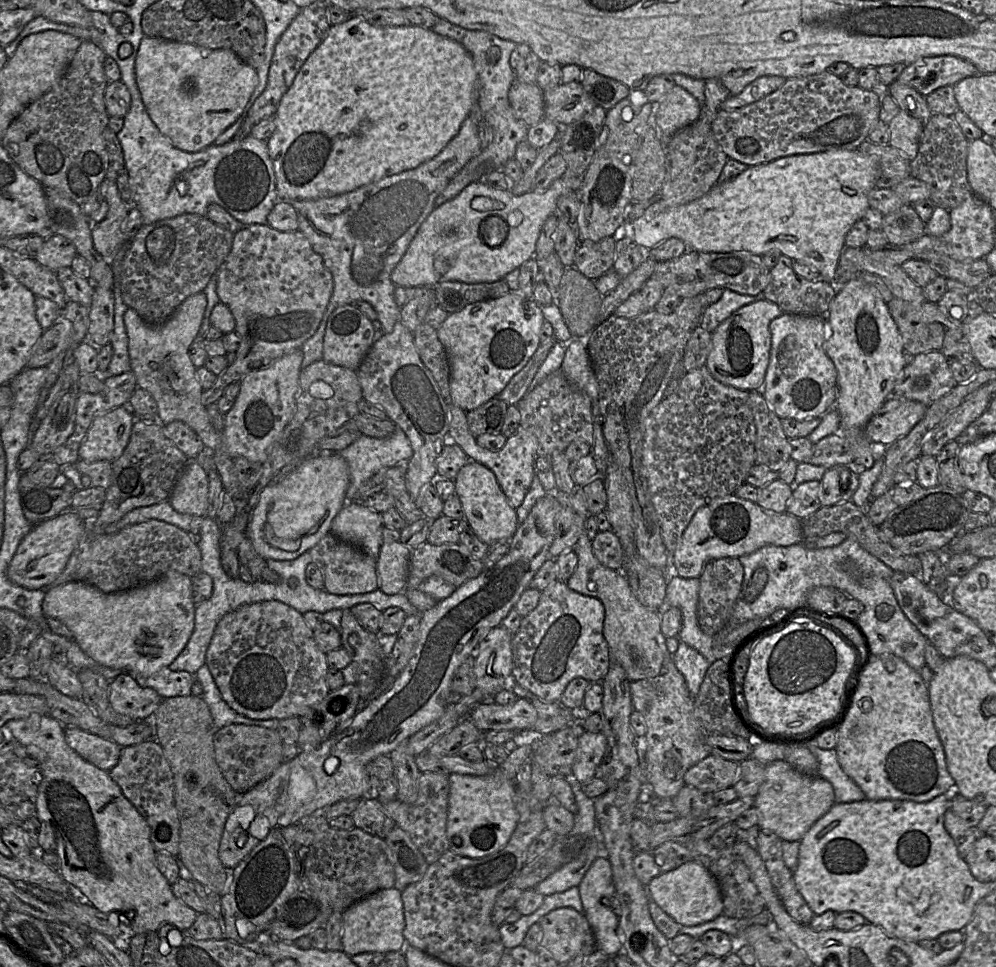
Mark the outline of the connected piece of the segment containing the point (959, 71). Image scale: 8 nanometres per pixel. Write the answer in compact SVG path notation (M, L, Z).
M929 56L907 65L896 81L926 97L938 88L953 86L977 74L978 70L971 62L957 56Z

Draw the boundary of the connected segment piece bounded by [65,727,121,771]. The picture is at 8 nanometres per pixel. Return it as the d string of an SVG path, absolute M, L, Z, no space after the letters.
M65 727L65 740L83 759L97 768L110 771L119 761L121 747L77 727Z

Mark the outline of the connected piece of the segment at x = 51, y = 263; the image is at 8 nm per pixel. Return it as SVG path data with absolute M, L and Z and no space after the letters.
M51 234L45 238L34 258L41 265L56 272L60 268L71 267L77 255L76 248L71 241L64 236Z

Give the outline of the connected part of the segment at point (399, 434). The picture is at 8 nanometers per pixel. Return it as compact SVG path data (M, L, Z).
M396 425L389 437L375 438L362 434L339 454L349 465L350 484L346 500L357 501L359 488L366 480L379 471L406 465L413 456L413 449L404 431Z

